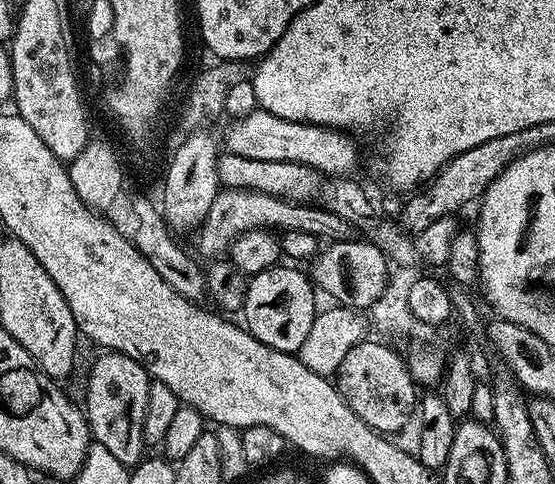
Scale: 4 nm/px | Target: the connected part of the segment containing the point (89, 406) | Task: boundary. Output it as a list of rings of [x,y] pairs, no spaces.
[[[116,350],[100,352],[88,370],[88,387],[84,390],[82,409],[88,419],[92,440],[107,448],[126,467],[133,467],[146,454],[144,421],[150,400],[150,384],[153,379],[148,370],[125,354]]]

